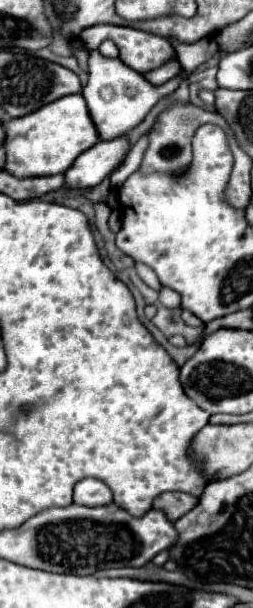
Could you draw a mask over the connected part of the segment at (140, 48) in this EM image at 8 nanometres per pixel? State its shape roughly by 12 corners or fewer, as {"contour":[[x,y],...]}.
{"contour":[[88,26],[88,50],[112,40],[140,74],[176,56],[166,38],[126,26]]}

